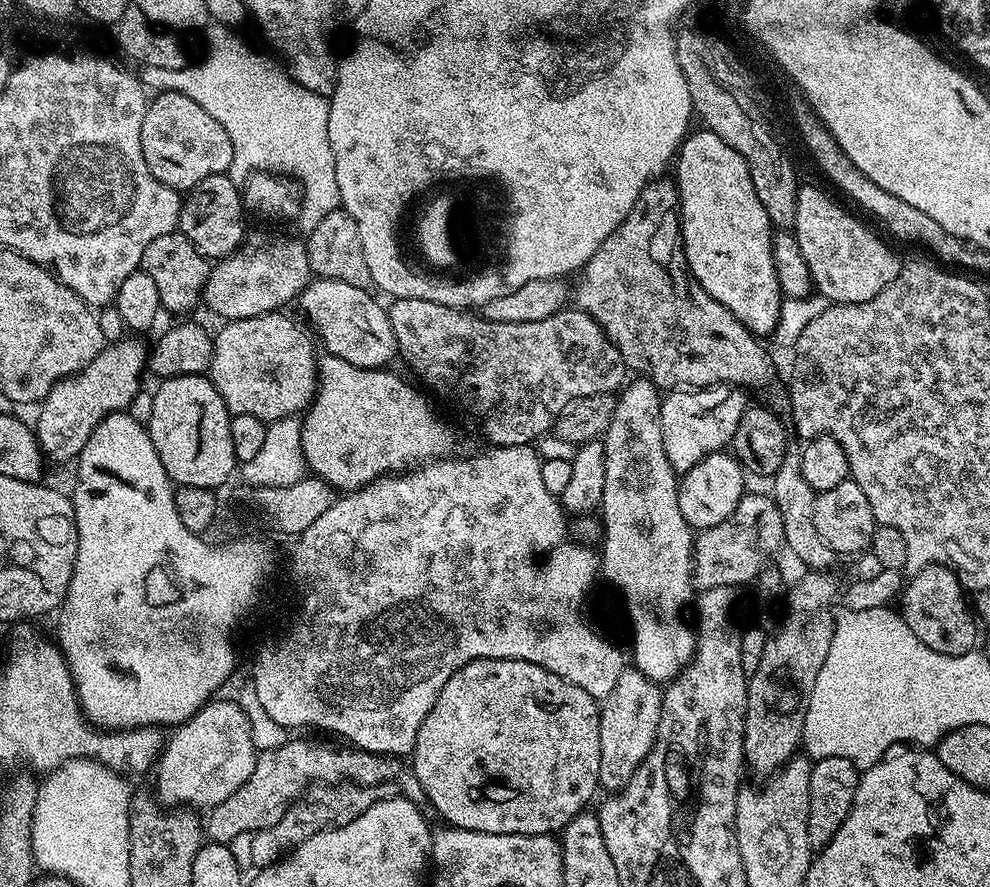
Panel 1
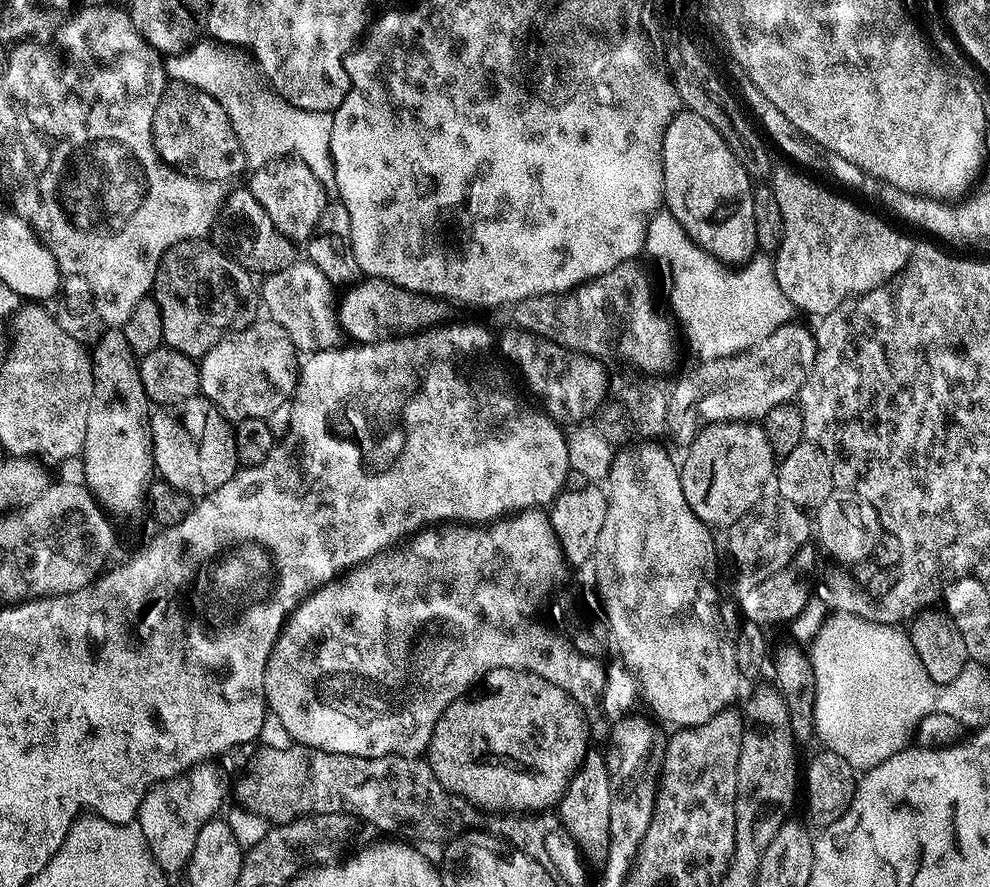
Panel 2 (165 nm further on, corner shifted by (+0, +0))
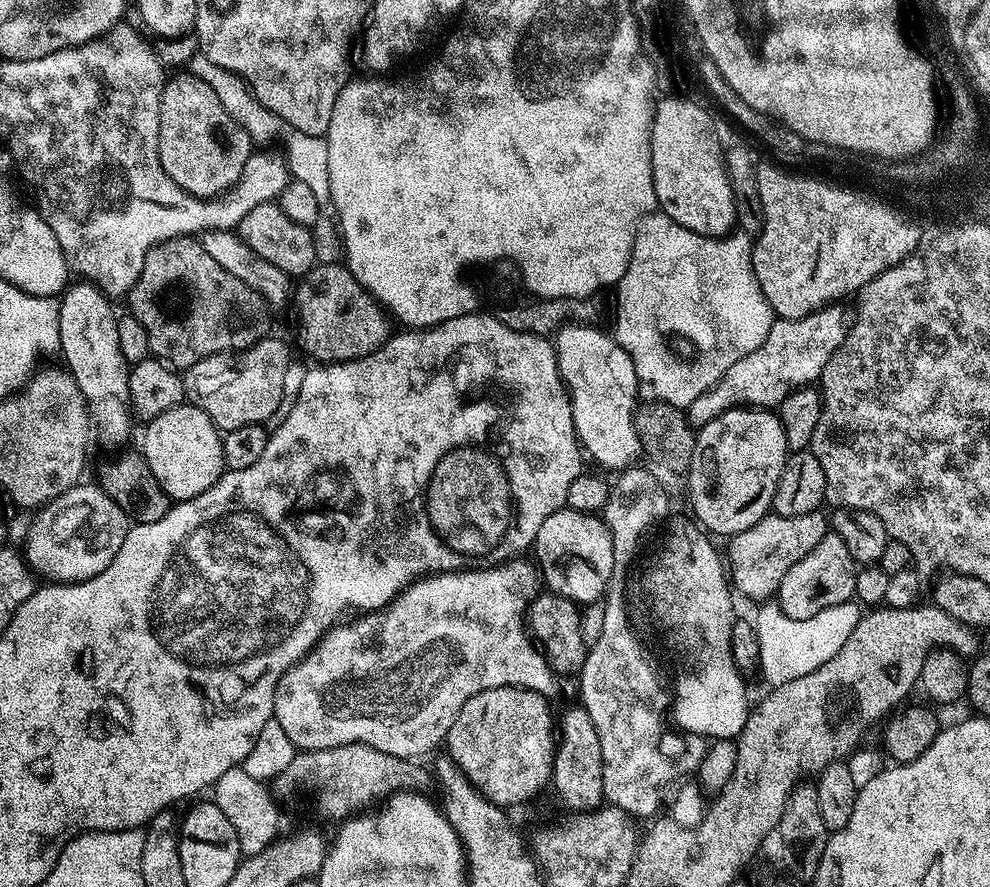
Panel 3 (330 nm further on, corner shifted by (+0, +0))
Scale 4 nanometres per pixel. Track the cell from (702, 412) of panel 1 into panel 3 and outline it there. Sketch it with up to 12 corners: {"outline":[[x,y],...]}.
{"outline":[[829,304],[773,319],[758,350],[686,409],[694,426],[741,406],[775,409],[819,381],[848,337]]}

